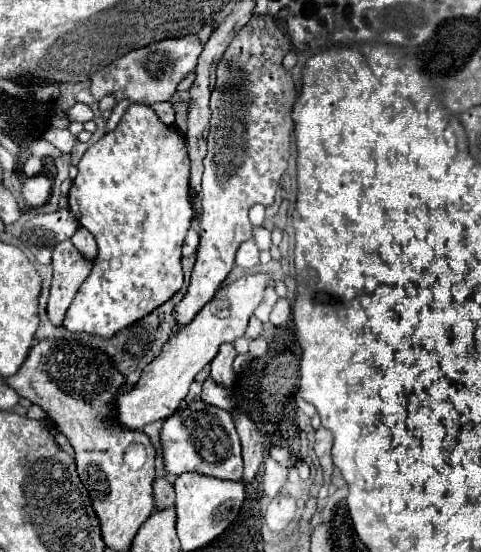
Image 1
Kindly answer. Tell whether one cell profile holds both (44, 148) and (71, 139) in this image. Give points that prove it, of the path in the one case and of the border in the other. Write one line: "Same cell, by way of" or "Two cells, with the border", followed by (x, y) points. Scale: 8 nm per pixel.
Two cells, with the border (42, 137), (45, 140), (51, 142), (51, 144), (54, 144), (57, 148), (59, 148), (59, 150), (65, 151), (69, 154)

